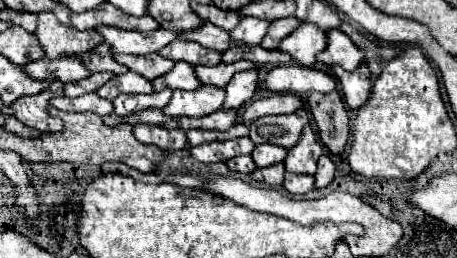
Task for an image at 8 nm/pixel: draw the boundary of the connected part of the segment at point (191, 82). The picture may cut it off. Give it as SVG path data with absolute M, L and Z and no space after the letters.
M178 61L174 71L162 75L160 79L154 79L154 89L162 91L166 87L170 89L188 89L188 91L196 91L198 87L202 87L202 83L198 83L198 77L194 75L194 67L186 61Z

